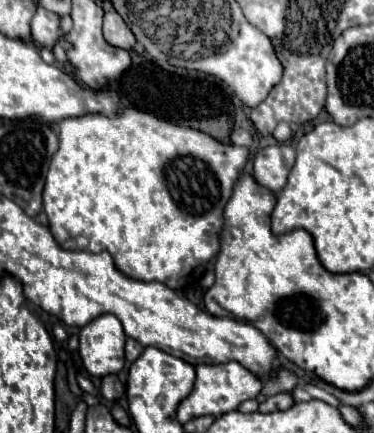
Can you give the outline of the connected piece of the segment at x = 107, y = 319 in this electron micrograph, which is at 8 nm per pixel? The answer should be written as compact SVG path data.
M99 315L79 333L79 353L85 369L103 377L125 367L125 331L115 315Z

